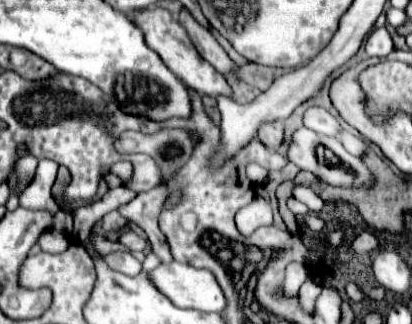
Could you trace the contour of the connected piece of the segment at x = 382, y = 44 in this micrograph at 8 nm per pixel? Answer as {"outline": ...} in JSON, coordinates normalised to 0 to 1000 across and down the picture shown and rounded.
{"outline":[[[934,83],[910,90],[886,133],[886,157],[896,176],[939,176],[954,157],[954,127],[944,96]]]}

